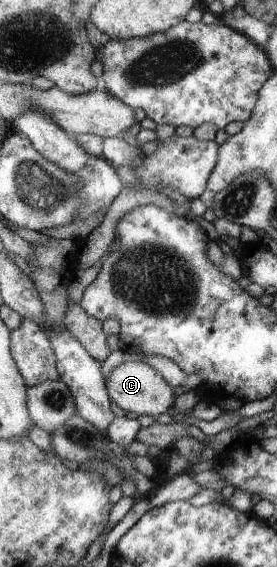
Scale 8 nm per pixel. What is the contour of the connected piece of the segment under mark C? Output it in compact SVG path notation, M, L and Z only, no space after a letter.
M141 361L124 362L114 368L106 379L111 401L122 410L136 415L157 417L175 407L175 388L171 387L157 369Z

